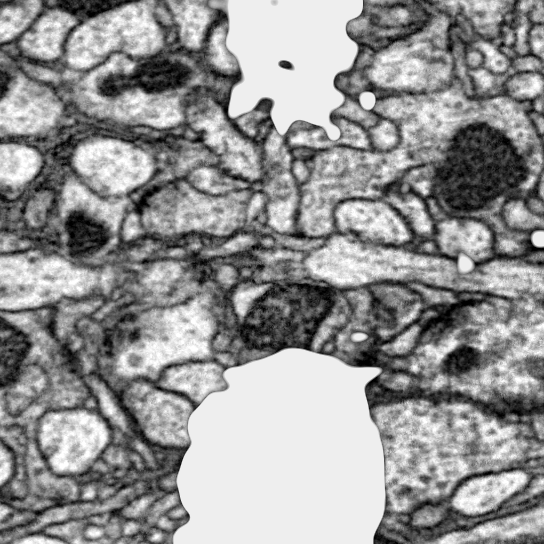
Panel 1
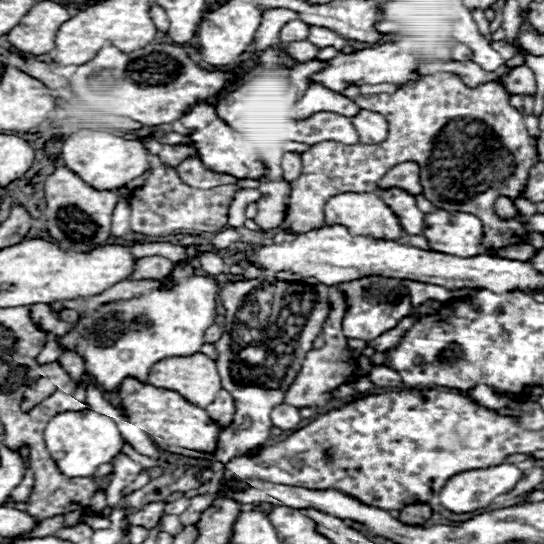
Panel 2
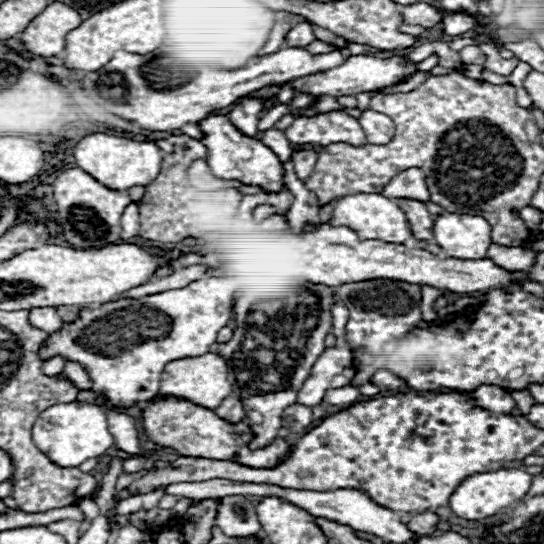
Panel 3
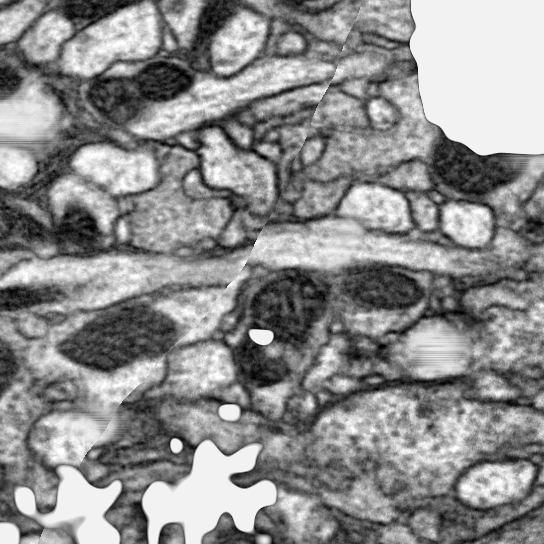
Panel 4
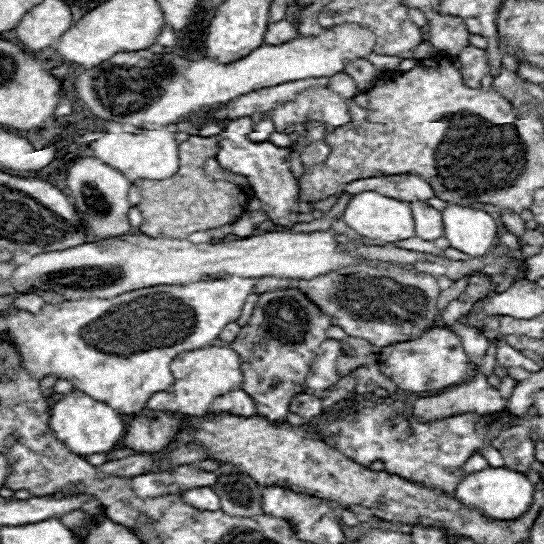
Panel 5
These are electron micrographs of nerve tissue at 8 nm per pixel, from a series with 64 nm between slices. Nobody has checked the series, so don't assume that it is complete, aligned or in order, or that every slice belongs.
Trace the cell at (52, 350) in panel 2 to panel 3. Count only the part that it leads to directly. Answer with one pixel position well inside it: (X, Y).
(54, 366)

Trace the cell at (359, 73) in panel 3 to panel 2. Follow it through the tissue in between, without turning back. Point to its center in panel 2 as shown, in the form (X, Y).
(397, 62)

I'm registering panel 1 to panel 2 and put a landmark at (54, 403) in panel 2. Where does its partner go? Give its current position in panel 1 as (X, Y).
(44, 398)

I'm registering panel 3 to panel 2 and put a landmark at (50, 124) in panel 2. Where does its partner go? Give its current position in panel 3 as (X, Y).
(60, 129)

